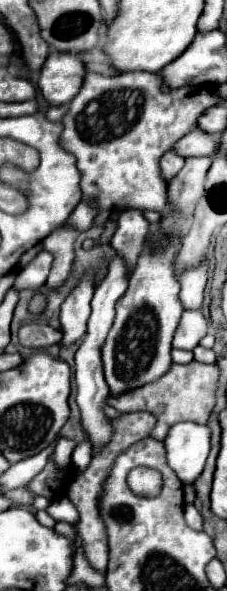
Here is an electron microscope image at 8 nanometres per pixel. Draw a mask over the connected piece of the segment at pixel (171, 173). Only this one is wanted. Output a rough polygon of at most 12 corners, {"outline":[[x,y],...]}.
{"outline":[[167,151],[161,175],[169,183],[183,167],[183,157]]}

